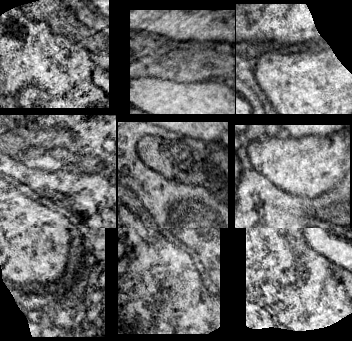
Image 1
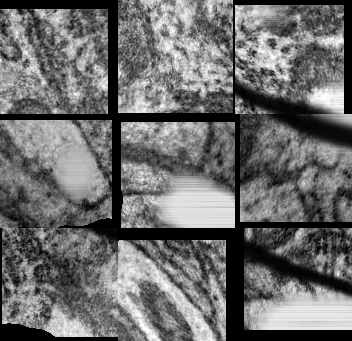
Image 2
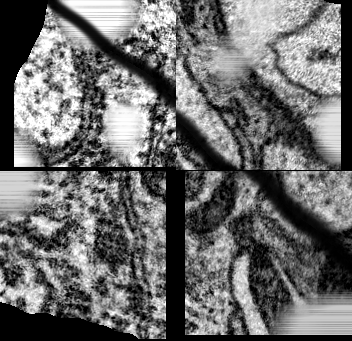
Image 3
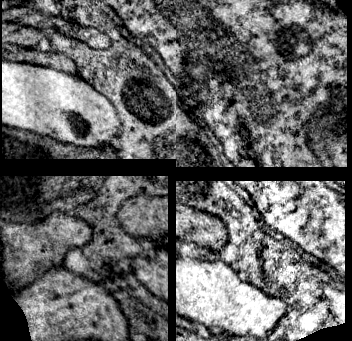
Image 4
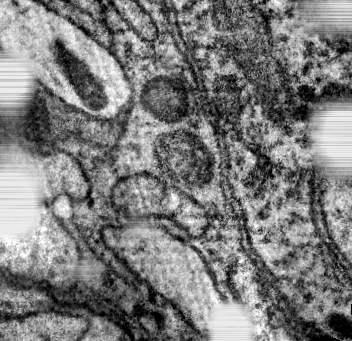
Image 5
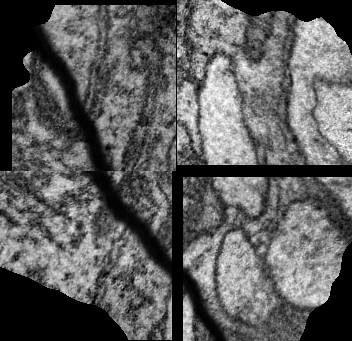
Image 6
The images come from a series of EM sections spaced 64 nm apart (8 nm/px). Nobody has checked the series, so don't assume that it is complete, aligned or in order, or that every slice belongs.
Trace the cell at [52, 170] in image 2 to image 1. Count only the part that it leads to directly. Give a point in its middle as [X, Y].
[206, 109]

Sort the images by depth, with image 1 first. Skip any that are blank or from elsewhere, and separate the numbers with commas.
1, 6, 3, 2, 5, 4

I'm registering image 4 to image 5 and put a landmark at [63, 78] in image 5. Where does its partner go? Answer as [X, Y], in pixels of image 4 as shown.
[39, 113]

